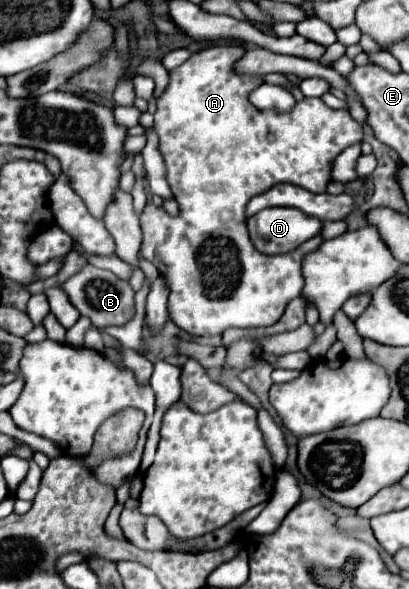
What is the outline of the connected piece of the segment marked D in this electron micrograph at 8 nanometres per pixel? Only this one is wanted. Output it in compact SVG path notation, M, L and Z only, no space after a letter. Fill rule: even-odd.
M266 207L248 219L254 247L266 255L288 253L320 233L322 221L294 207Z

